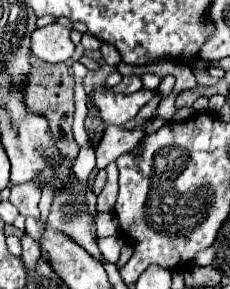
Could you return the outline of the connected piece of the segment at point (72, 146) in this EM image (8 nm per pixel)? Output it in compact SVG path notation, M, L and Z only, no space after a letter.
M30 55L30 63L32 63L32 75L30 81L24 89L24 99L30 111L36 111L40 115L44 115L50 123L50 131L54 135L56 147L62 155L68 157L76 157L78 155L78 145L72 137L72 117L74 117L74 79L68 71L68 65L64 63L46 63L36 59L34 55Z

